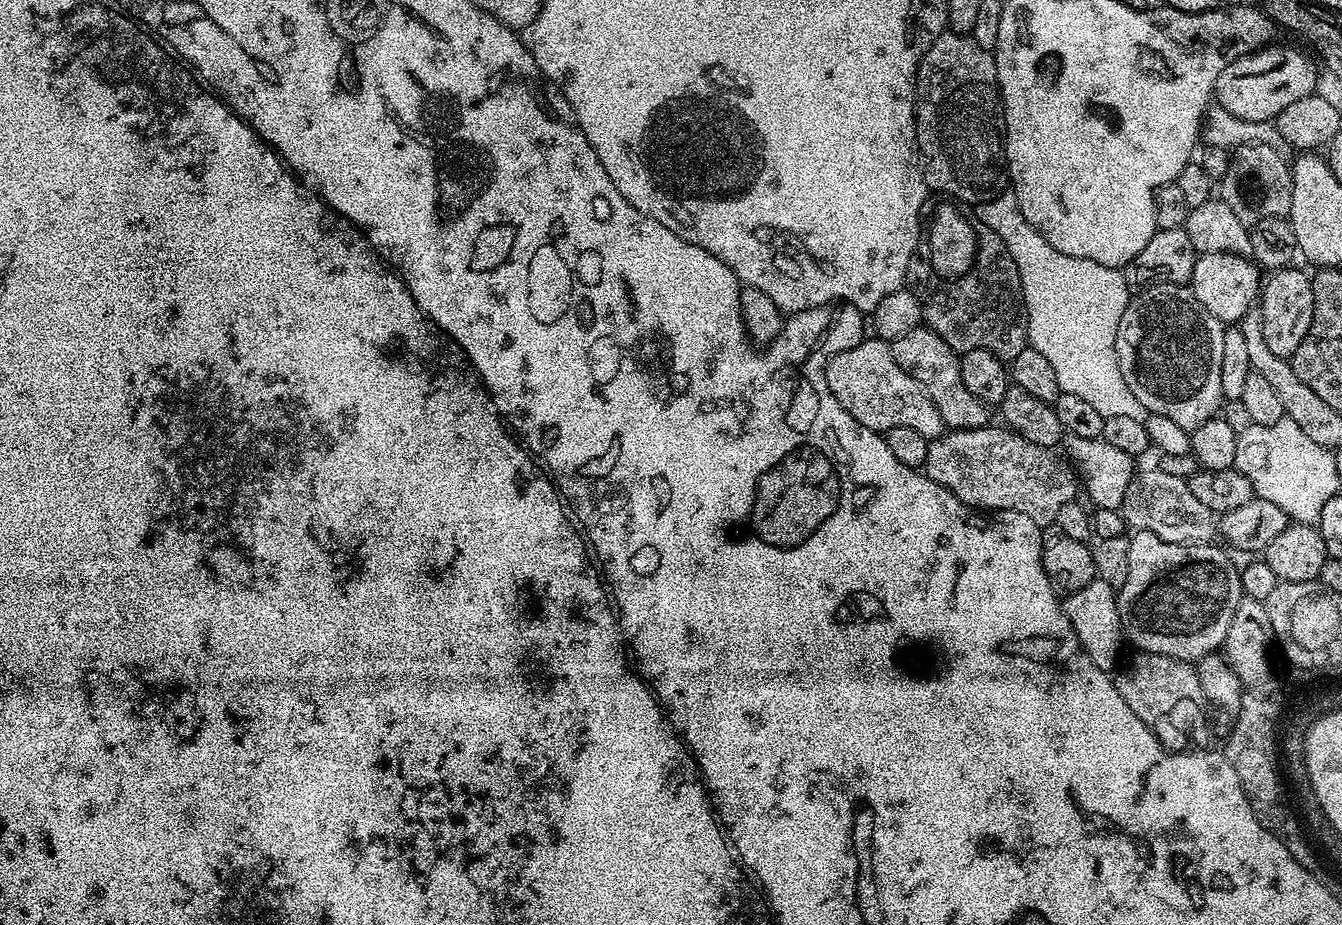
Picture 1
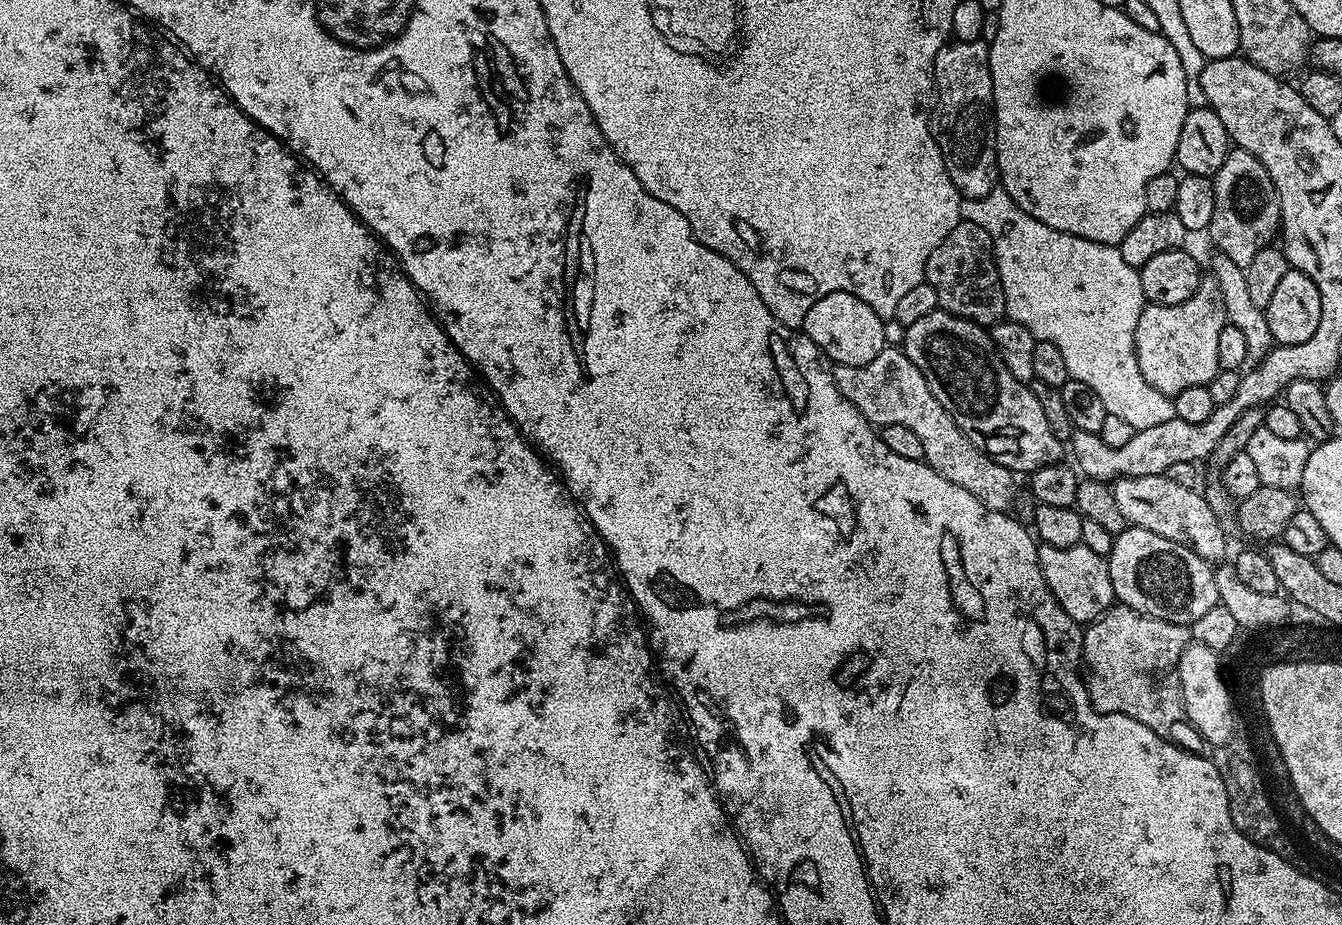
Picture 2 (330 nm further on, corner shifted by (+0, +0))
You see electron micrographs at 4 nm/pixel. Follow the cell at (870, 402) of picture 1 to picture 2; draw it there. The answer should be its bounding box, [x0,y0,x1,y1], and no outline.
[832,346,1017,512]

